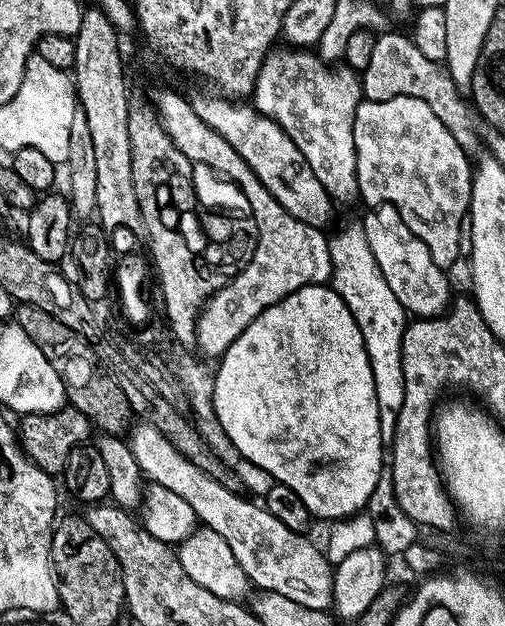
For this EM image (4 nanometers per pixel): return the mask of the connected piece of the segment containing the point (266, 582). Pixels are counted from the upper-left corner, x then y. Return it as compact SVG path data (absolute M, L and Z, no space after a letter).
M137 421L126 441L134 452L134 460L138 460L141 475L151 485L170 488L170 492L182 496L182 500L194 508L197 519L230 544L234 560L238 560L242 572L246 572L249 583L257 591L273 590L278 596L287 596L297 604L315 610L331 607L334 566L327 553L321 547L319 550L308 536L286 528L286 524L274 520L259 501L218 484L218 480L202 472L202 468L190 464L190 460L186 460L186 456L182 456L182 452L178 452L178 448L174 448L174 444L170 444L170 440L149 422Z

